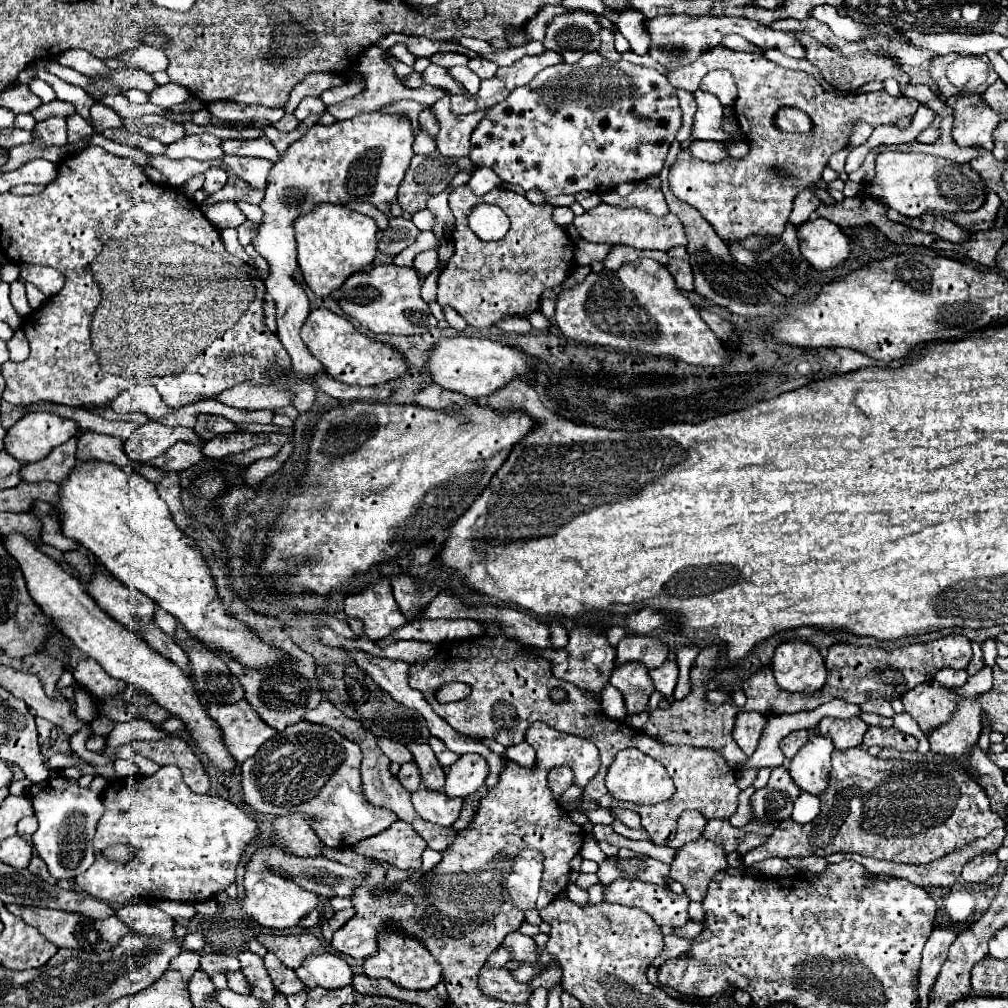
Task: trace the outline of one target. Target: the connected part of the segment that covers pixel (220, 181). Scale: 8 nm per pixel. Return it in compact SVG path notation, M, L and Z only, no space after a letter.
M209 167L209 169L205 171L205 183L203 183L201 189L203 189L207 195L217 193L219 189L225 187L227 177L229 177L229 175L227 175L225 169L221 169L221 167Z

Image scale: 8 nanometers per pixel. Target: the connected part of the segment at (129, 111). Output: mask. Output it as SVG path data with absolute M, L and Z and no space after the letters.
M117 93L117 95L103 95L101 97L95 97L97 103L103 103L107 107L111 107L113 111L117 111L123 119L131 119L131 117L141 117L141 115L151 115L151 113L157 113L157 115L163 115L163 109L157 109L153 103L145 103L145 105L135 105L131 103L127 97L123 97L123 93Z

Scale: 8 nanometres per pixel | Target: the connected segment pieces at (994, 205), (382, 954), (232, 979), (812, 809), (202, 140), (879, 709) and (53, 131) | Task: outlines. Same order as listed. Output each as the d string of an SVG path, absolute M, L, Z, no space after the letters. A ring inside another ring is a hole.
M989 191L987 193L987 201L977 211L971 211L971 213L937 213L937 211L927 211L923 215L935 215L935 217L951 219L953 223L957 223L965 231L975 233L975 231L983 231L983 229L991 229L993 227L995 213L997 213L999 205L1001 205L999 195Z
M399 933L379 935L379 953L375 957L365 959L363 971L367 977L373 977L373 979L385 977L403 989L417 989L417 991L431 989L441 981L441 967L435 961L435 957L419 941L411 937L403 937Z
M241 971L237 973L227 973L227 981L229 981L229 989L241 995L249 995L251 993L251 983L247 981L247 977L243 977Z
M801 793L799 799L795 801L791 819L797 823L809 823L819 815L819 797L811 793Z
M201 133L201 135L187 135L171 145L167 145L165 157L169 159L197 159L197 161L209 161L209 159L219 159L223 157L223 149L221 149L221 139L209 135L209 133Z
M869 700L859 705L862 712L877 713L883 717L894 717L895 712L887 700ZM867 710L867 711L866 711Z
M51 117L35 125L35 137L43 139L47 145L63 147L67 143L67 125L63 117Z

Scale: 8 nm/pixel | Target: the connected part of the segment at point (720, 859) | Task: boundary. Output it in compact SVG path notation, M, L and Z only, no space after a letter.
M697 839L679 849L671 863L671 879L685 887L685 895L691 901L703 901L711 877L727 869L725 853L711 841Z

